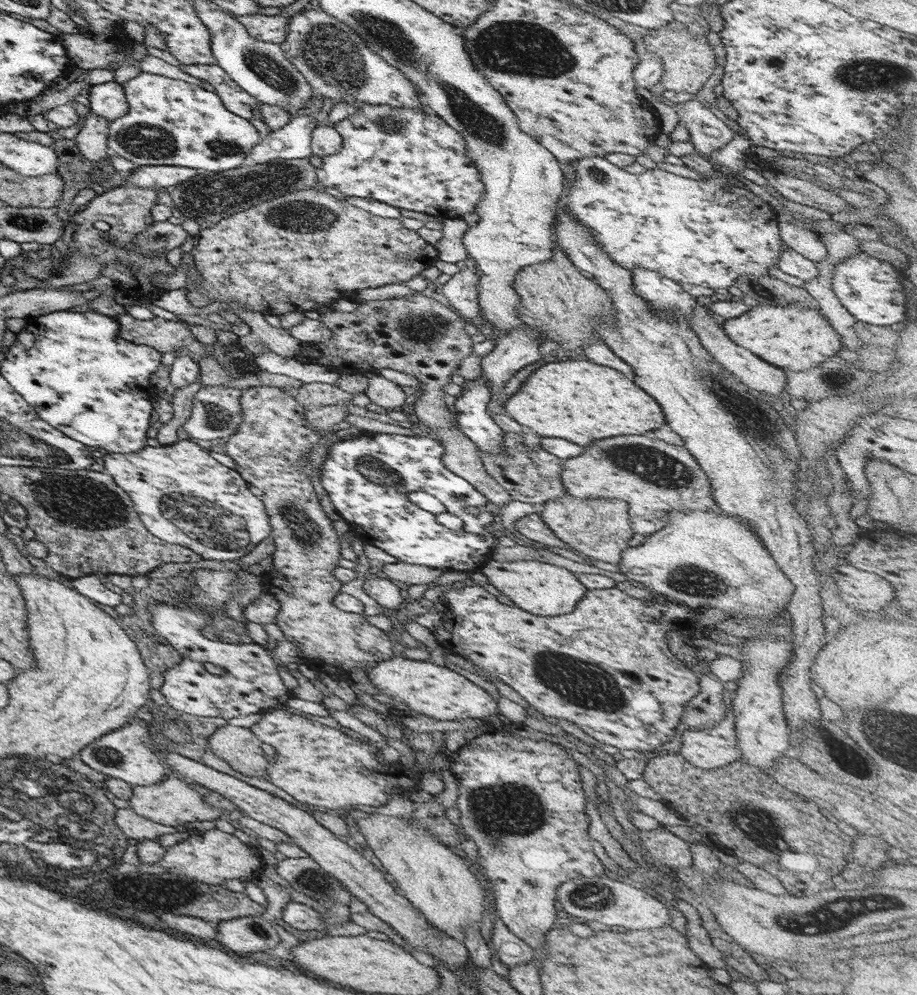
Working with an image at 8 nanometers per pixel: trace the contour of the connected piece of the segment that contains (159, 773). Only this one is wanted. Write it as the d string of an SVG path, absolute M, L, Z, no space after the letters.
M131 717L127 722L124 722L119 728L104 734L96 741L91 741L87 746L84 746L79 753L79 760L83 764L87 764L89 768L93 768L100 772L105 778L118 778L128 782L131 786L149 786L159 782L167 775L167 768L161 764L161 758L157 752L153 752L143 740L151 740L151 724L147 724L145 720L140 720L136 717Z

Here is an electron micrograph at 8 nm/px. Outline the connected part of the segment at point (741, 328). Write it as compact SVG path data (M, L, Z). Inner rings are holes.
M799 303L782 305L758 304L748 307L739 316L720 321L723 334L750 354L779 369L805 372L825 365L842 348L837 332L827 319L814 309Z

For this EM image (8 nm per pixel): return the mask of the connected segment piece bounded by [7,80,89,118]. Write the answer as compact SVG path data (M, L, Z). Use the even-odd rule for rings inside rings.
M83 80L72 81L68 87L65 87L63 90L55 90L52 86L51 88L47 88L47 90L43 90L43 94L39 94L39 96L33 98L33 100L9 104L7 111L26 118L34 115L41 116L41 114L49 109L68 104L81 89L88 88L89 83Z

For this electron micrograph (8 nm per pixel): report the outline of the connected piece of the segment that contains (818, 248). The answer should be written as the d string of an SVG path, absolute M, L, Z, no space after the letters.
M778 222L777 230L782 244L792 248L803 258L816 263L825 257L825 246L813 231L787 222Z

